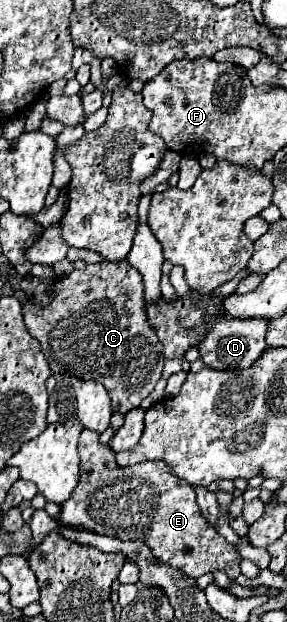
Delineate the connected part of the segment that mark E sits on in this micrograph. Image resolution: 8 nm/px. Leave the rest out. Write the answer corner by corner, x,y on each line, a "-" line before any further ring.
83,430
81,432
81,438
79,438
79,454
81,454
81,480
77,484
77,488
73,490
73,496
61,504
61,514
59,514
59,522
63,526
73,526
73,528
79,528
79,530
89,530
89,532
95,532
95,534
101,534
101,536
115,536
115,538
121,538
121,540
139,540
143,538
145,544
153,550
153,554
157,554
157,558
161,558
161,562
169,564
169,566
175,566
175,568
181,568
187,576
197,579
201,575
211,572
212,570
223,570
231,580
235,580
241,572
239,572
239,564
241,564
241,554
235,550
233,544
229,544
213,526
209,526
209,522
205,522
205,518
201,518
201,510
197,510
197,500
195,500
195,494
193,494
193,486
191,484
185,484
181,482
171,470
169,466
165,466
165,462
139,462
137,466
127,466
127,468
119,468
117,462
115,462
115,454
109,446
101,446
99,442
99,434
93,432
93,430

